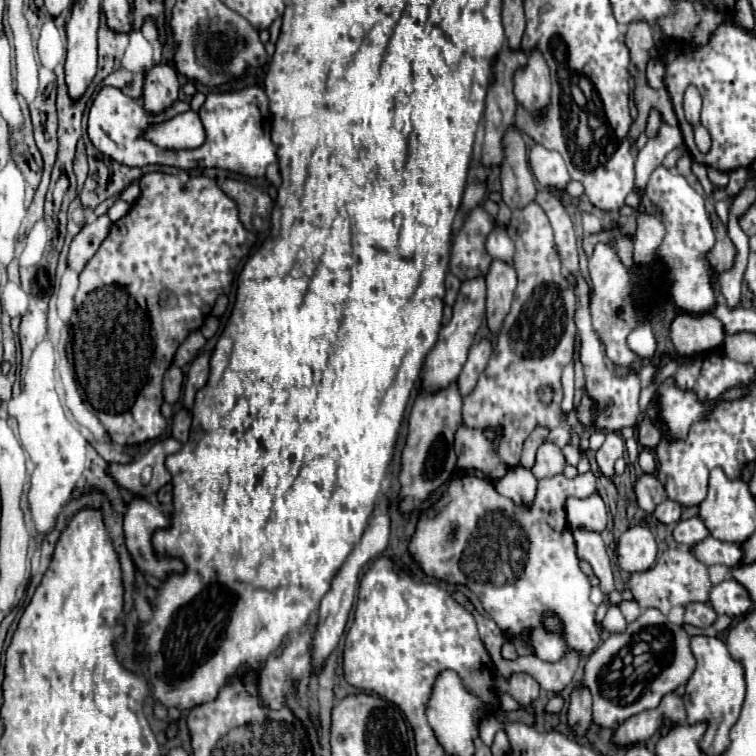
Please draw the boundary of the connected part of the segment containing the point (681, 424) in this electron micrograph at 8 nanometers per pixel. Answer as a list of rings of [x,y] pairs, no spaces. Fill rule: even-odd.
[[[672,379],[658,387],[656,397],[662,405],[660,419],[664,419],[664,429],[668,429],[668,433],[674,433],[674,437],[686,437],[690,425],[704,419],[706,413],[716,405],[700,403],[692,391],[678,389]]]

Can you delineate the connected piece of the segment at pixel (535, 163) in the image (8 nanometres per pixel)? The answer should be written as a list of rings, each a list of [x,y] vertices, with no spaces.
[[[534,145],[530,149],[530,167],[540,181],[540,185],[566,189],[566,183],[570,181],[568,169],[564,165],[564,159],[560,153],[546,149],[544,145]]]

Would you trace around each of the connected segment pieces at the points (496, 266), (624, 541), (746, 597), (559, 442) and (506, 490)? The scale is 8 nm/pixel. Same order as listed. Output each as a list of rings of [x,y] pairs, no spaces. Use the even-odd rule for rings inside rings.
[[[494,259],[490,271],[486,273],[486,287],[488,287],[486,317],[488,317],[488,327],[492,331],[498,331],[504,317],[508,315],[516,285],[518,285],[518,277],[514,265]]]
[[[632,527],[618,539],[618,565],[626,573],[648,571],[656,561],[656,541],[646,527]]]
[[[728,579],[712,587],[710,605],[714,607],[716,613],[738,617],[744,615],[754,605],[754,601],[750,599],[750,593],[746,591],[744,585],[740,585],[736,579]]]
[[[556,427],[556,429],[550,429],[546,441],[554,443],[556,447],[564,447],[564,445],[568,445],[568,441],[570,441],[570,433],[568,433],[566,427]]]
[[[516,465],[516,467],[510,467],[506,477],[494,481],[494,487],[500,495],[512,499],[516,505],[528,507],[528,505],[532,505],[532,501],[536,497],[538,479],[528,469]]]

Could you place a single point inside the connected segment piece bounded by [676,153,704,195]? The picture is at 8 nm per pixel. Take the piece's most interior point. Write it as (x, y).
(684, 165)

